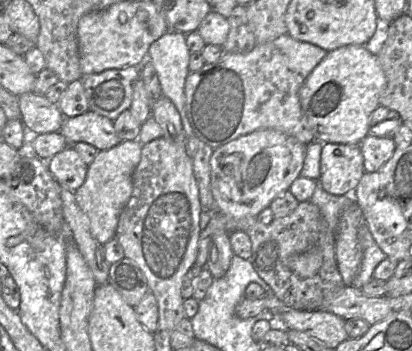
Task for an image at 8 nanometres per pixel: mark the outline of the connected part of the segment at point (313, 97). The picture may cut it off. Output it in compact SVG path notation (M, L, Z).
M347 45L327 53L325 58L314 68L299 90L299 98L302 110L314 134L314 139L324 143L360 145L362 140L369 134L369 123L372 112L380 105L379 99L386 88L386 77L380 65L377 55L370 53L363 45Z

